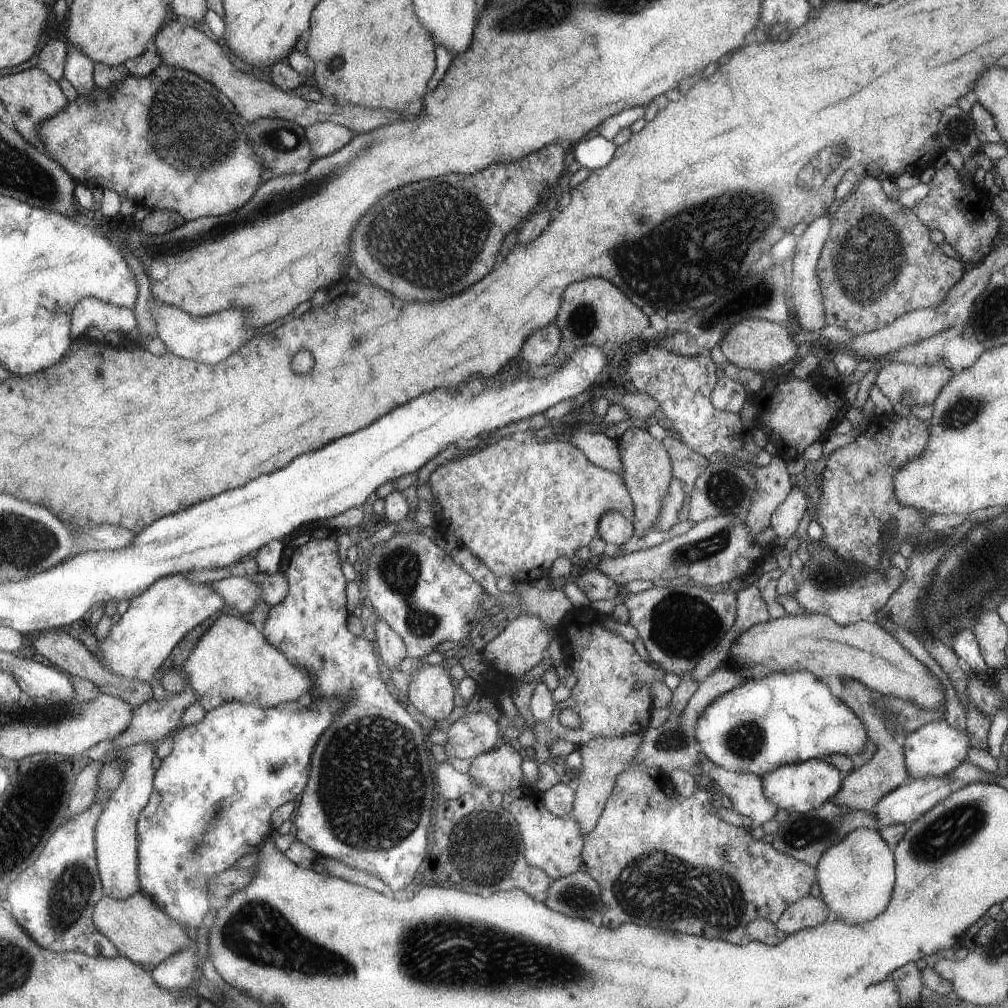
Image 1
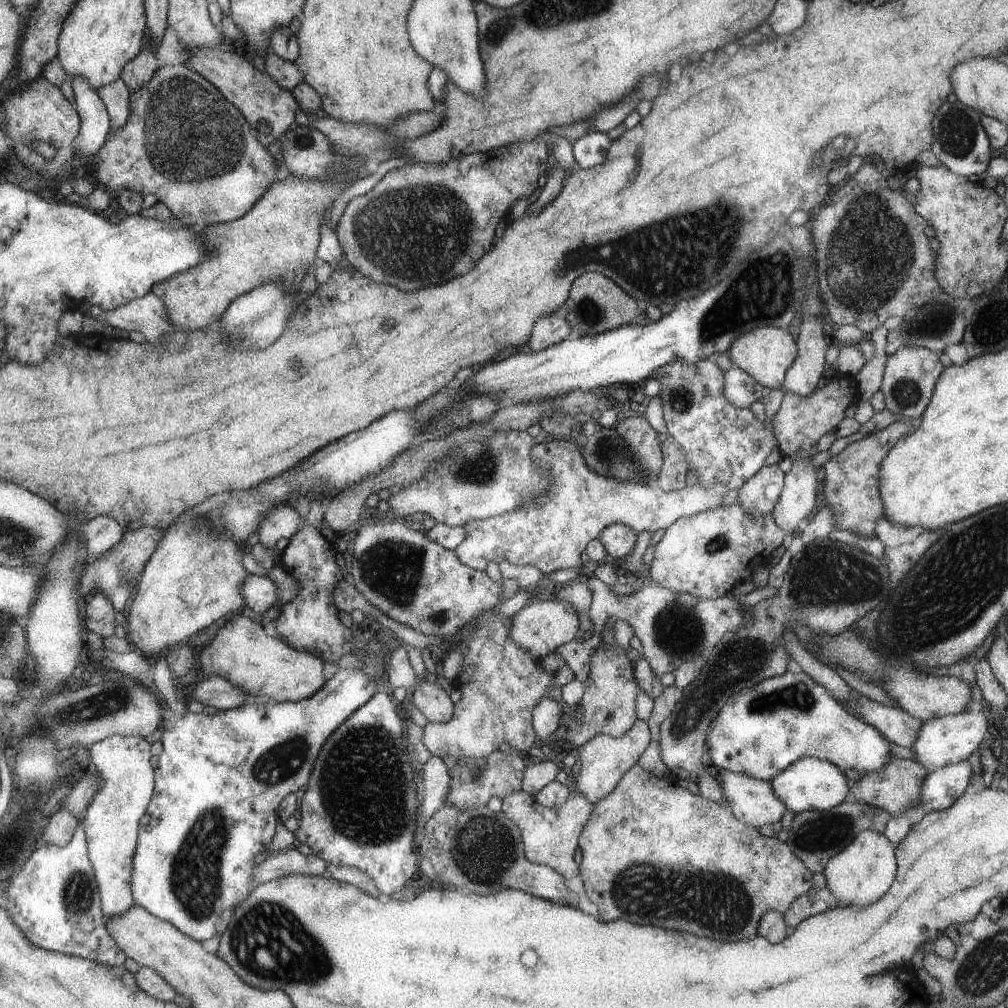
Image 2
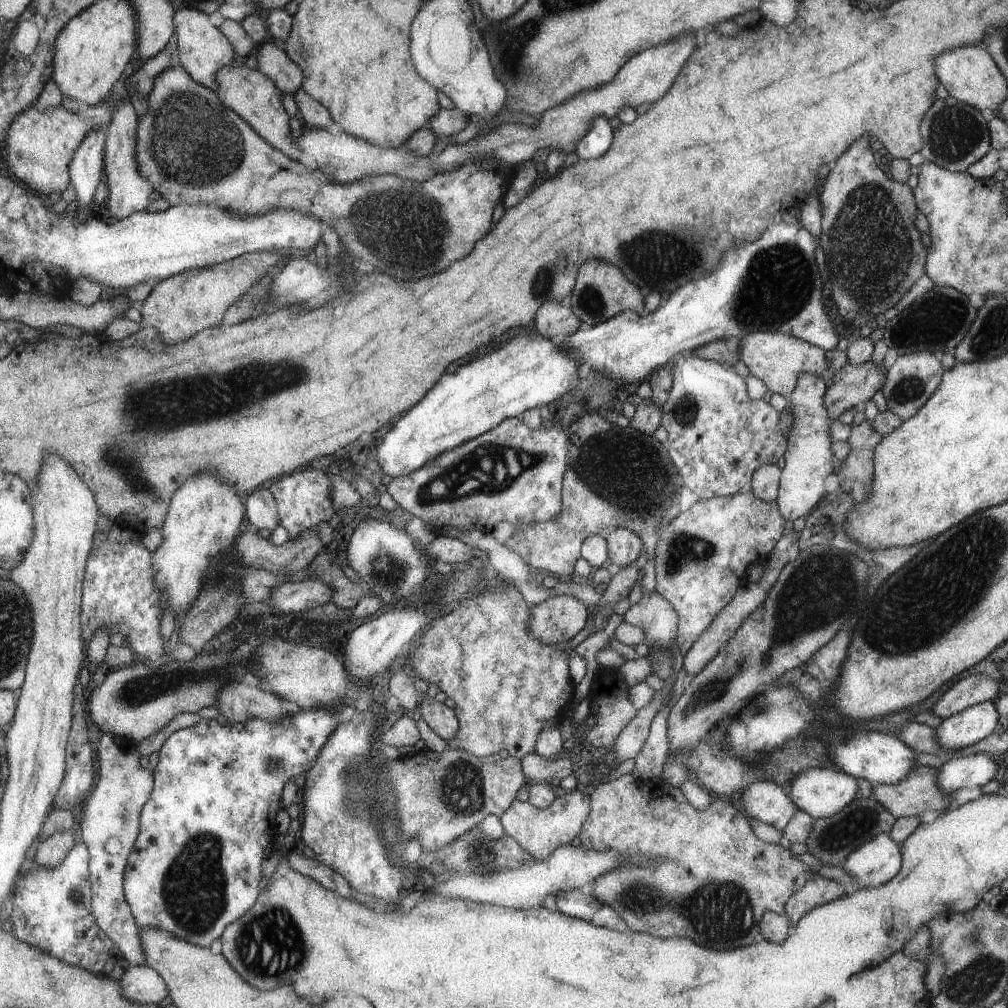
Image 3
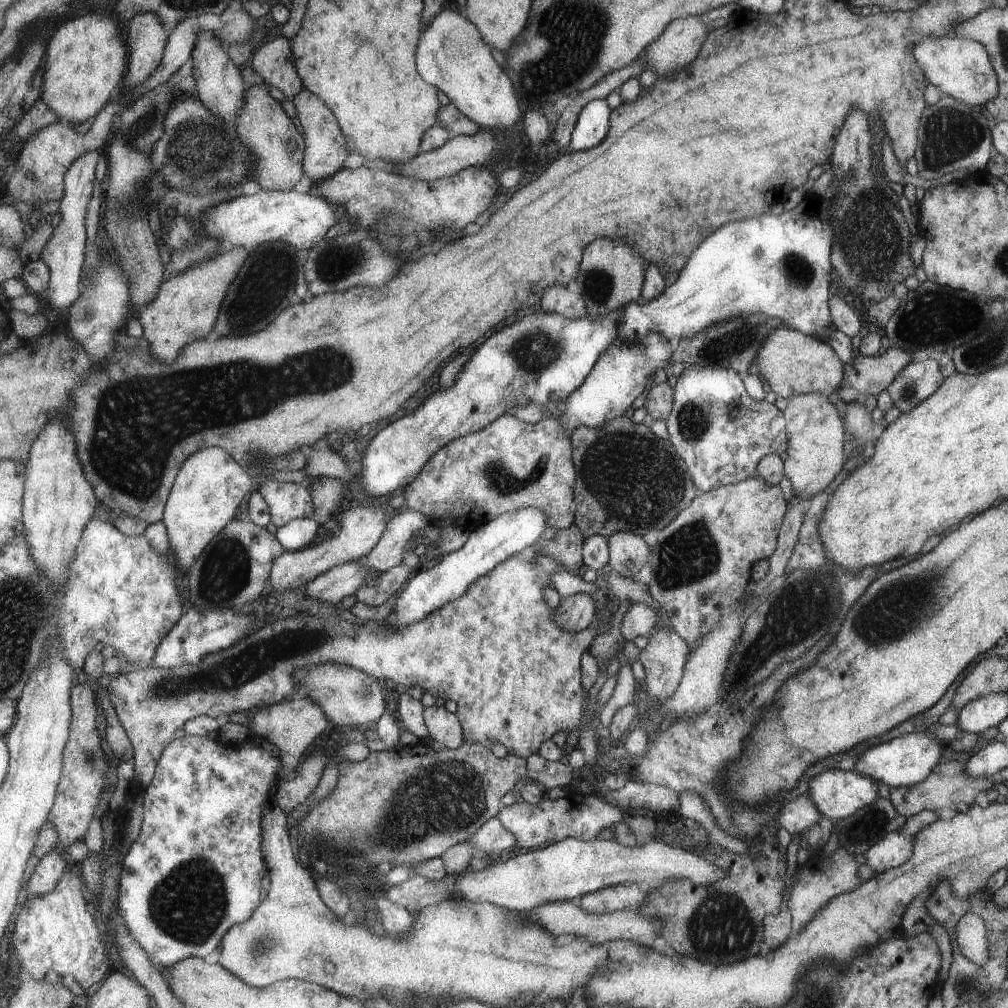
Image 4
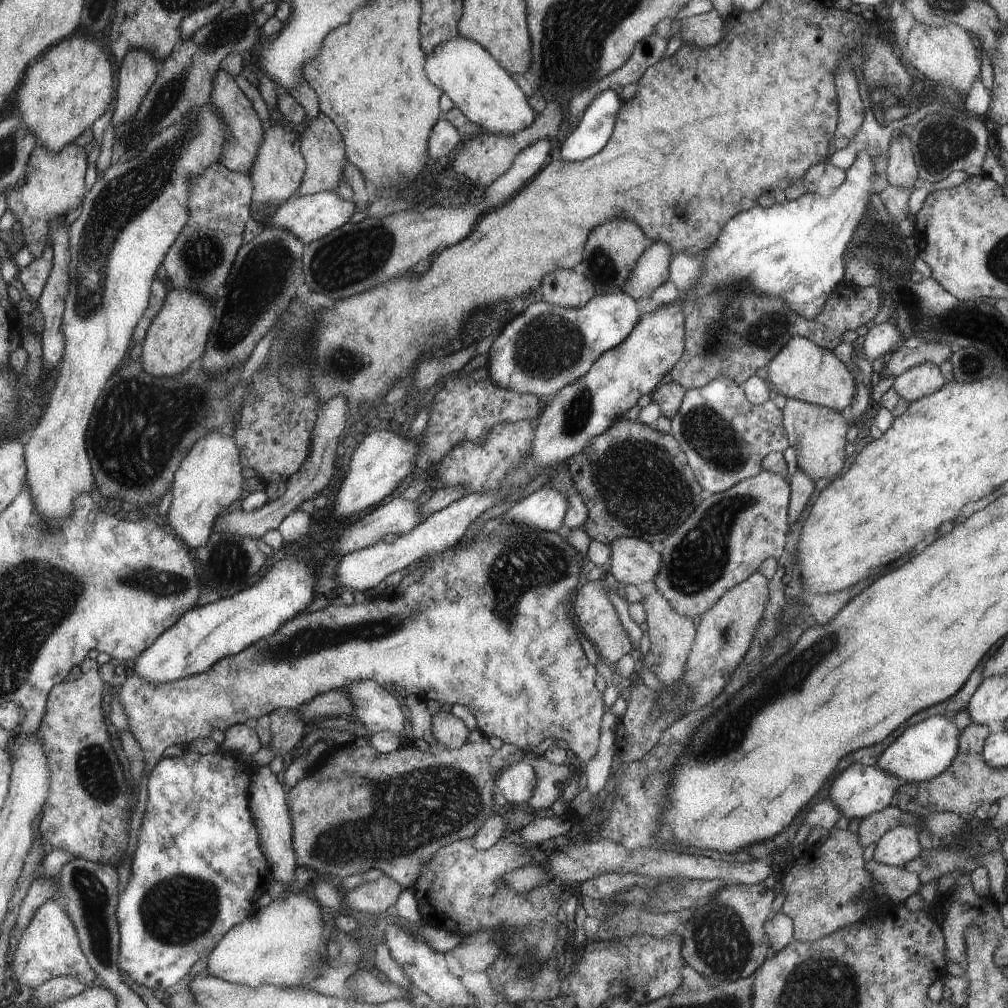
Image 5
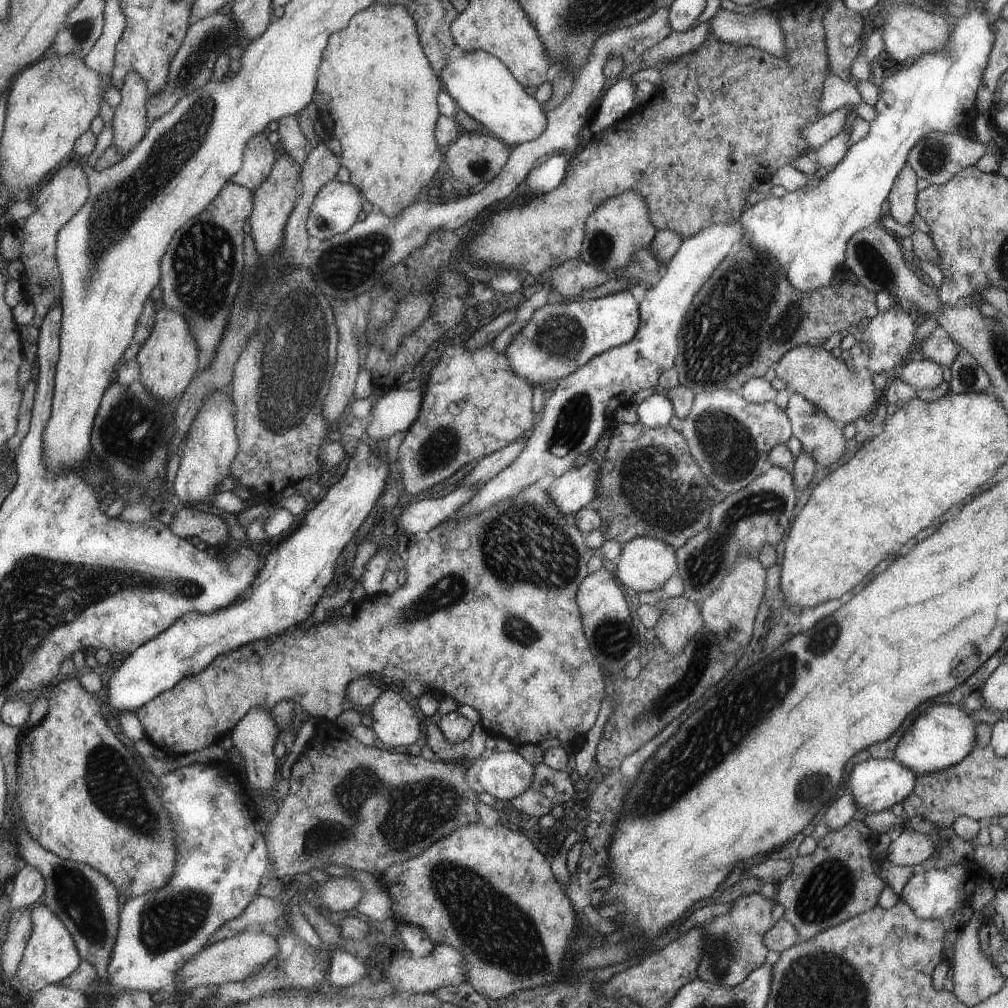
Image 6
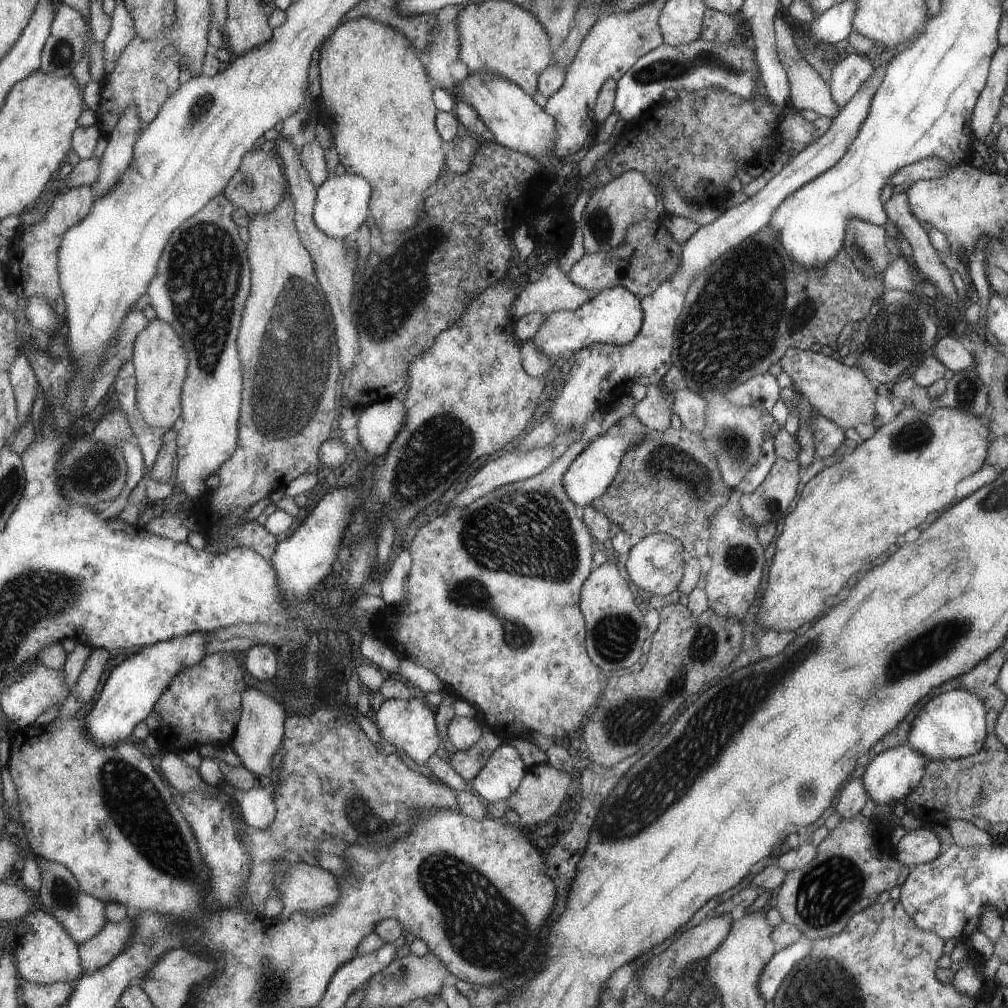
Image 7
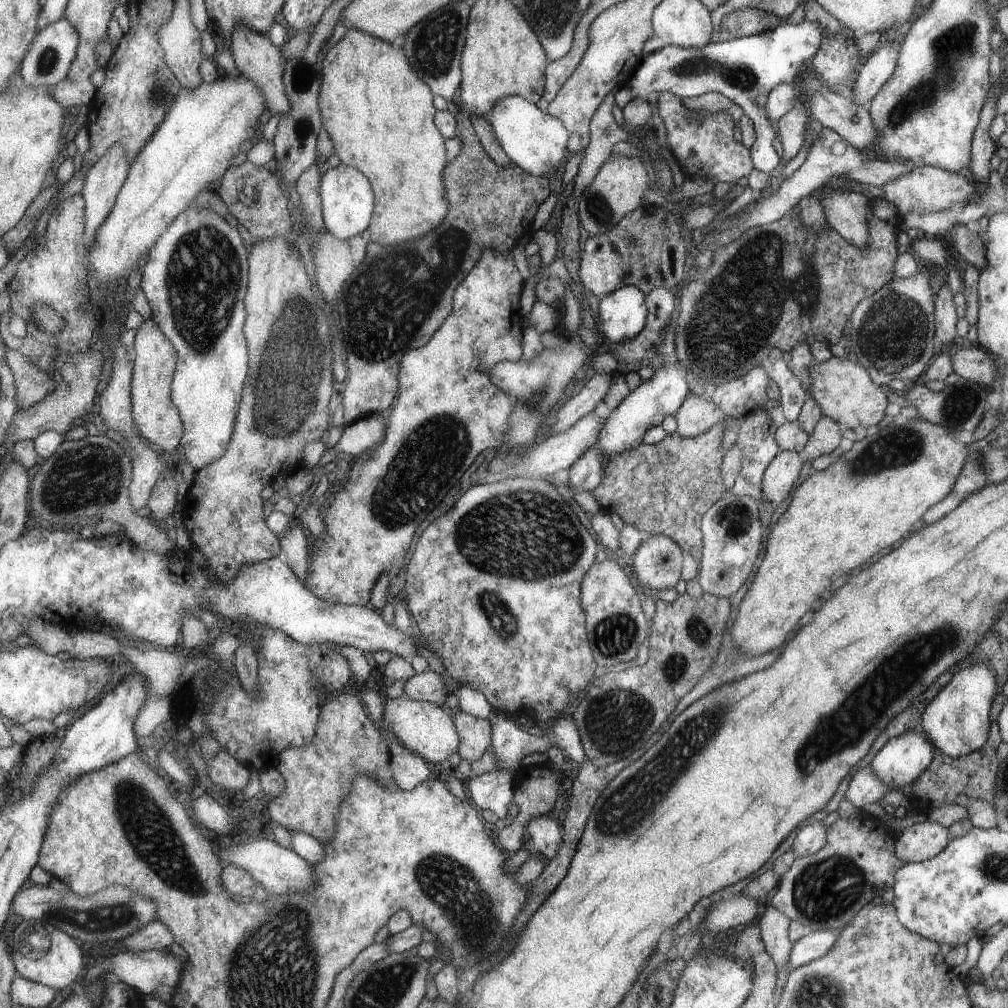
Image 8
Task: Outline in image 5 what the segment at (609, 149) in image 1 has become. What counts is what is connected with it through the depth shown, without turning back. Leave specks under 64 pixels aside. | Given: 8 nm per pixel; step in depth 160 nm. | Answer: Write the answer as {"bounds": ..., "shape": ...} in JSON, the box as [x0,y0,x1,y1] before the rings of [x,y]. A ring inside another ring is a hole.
{"bounds":[560,88,621,160],"shape":[[[612,88],[601,91],[581,113],[571,134],[560,136],[561,159],[583,160],[599,152],[611,136],[621,99]]]}

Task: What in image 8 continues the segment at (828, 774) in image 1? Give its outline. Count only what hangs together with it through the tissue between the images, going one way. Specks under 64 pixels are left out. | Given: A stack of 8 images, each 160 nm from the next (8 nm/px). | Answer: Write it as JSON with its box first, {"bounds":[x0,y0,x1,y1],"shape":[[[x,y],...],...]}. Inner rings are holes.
{"bounds":[872,729,936,792],"shape":[[[920,729],[905,731],[889,740],[872,758],[872,772],[893,792],[899,792],[928,768],[936,751]]]}

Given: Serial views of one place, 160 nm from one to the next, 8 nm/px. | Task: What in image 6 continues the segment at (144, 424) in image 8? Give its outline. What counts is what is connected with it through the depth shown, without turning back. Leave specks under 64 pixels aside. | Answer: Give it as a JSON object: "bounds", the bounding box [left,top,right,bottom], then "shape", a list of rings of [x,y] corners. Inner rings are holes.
{"bounds":[136,308,199,400],"shape":[[[161,308],[154,315],[153,325],[149,337],[145,340],[145,344],[141,346],[136,361],[140,367],[140,381],[144,383],[145,390],[149,394],[153,394],[159,400],[175,400],[180,398],[191,384],[197,371],[197,356],[199,348],[196,346],[196,340],[189,330],[188,322],[183,315],[177,314],[175,310],[167,310]]]}

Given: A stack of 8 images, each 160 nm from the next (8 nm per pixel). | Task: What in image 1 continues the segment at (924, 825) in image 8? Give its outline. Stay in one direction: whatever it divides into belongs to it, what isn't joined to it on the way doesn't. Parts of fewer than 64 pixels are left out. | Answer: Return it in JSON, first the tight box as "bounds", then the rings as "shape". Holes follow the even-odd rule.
{"bounds":[816,827,895,925],"shape":[[[857,827],[848,832],[842,839],[833,843],[822,852],[816,864],[816,879],[820,895],[818,896],[828,908],[827,920],[839,920],[839,922],[853,925],[867,922],[881,914],[892,896],[892,888],[895,884],[893,876],[894,854],[888,843],[880,837],[875,829]]]}

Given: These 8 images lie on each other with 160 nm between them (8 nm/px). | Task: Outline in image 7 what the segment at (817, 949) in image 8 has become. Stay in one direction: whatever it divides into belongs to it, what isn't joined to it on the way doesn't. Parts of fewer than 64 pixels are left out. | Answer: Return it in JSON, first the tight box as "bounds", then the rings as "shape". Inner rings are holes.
{"bounds":[759,936,812,1004],"shape":[[[801,936],[793,944],[773,953],[771,960],[764,966],[759,980],[759,992],[763,995],[765,1002],[768,1004],[772,1002],[780,982],[791,967],[809,952],[811,945],[812,941]]]}

